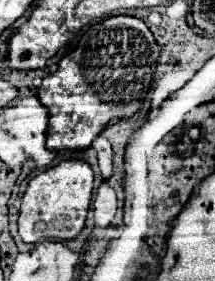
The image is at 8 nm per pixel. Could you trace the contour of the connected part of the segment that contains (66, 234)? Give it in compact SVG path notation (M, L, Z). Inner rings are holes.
M65 160L43 174L31 178L19 210L19 236L23 242L39 240L71 240L75 238L87 218L93 192L93 170L83 160Z

